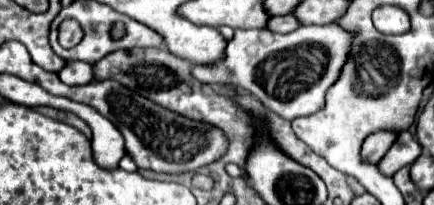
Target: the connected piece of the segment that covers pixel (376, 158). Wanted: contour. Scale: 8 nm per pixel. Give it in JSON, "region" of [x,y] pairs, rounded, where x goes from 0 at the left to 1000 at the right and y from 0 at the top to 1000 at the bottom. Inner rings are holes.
{"region":[[[871,634],[866,654],[853,654],[834,712],[834,771],[848,790],[876,790],[876,771],[885,771],[885,751],[899,732],[912,673],[917,654],[899,634]]]}

